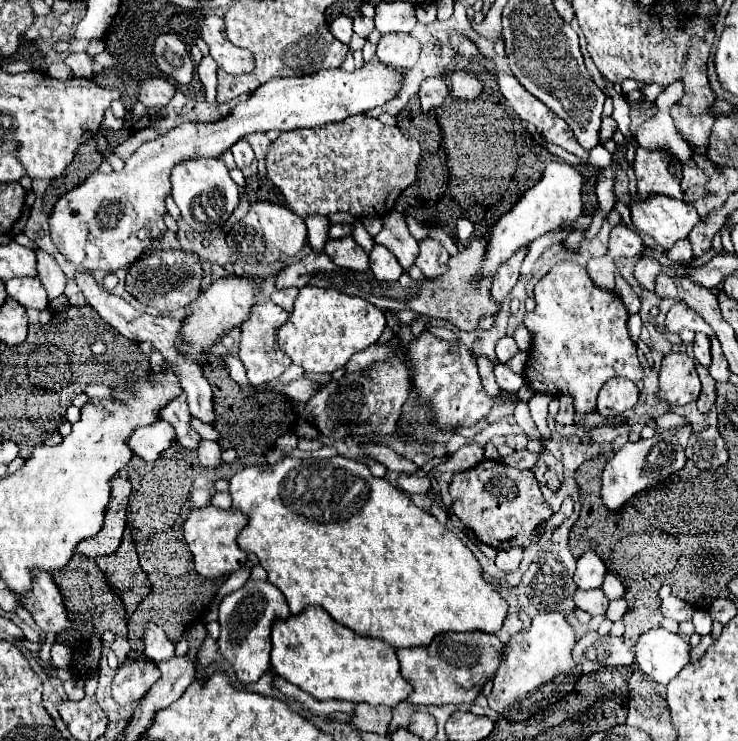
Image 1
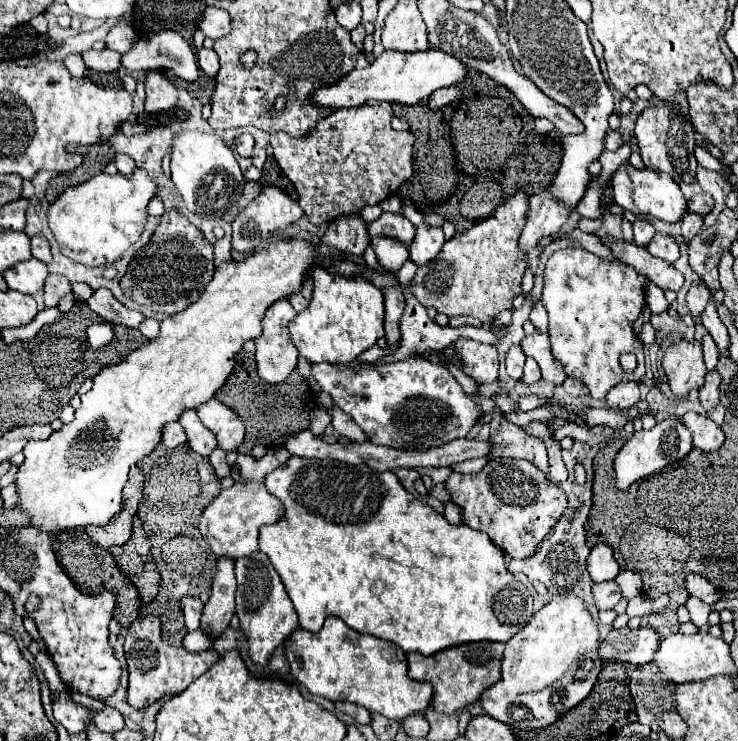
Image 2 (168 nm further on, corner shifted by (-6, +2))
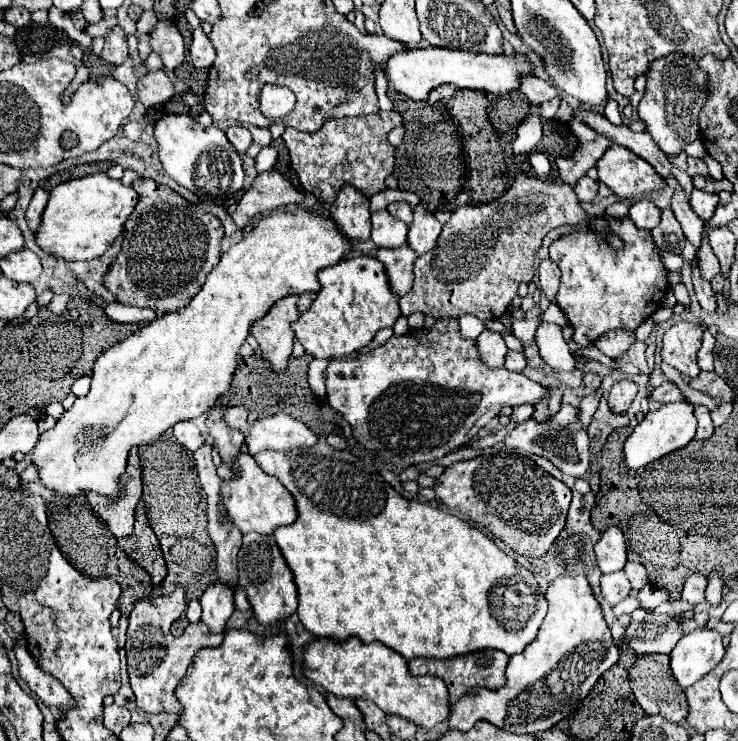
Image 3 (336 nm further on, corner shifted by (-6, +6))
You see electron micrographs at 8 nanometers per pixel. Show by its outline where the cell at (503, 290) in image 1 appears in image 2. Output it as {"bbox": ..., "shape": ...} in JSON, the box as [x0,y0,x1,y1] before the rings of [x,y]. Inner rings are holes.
{"bbox":[518,191,570,253],"shape":[[[540,191],[540,193],[532,195],[528,219],[526,219],[524,231],[520,235],[518,247],[524,253],[530,253],[532,249],[536,249],[542,237],[548,237],[548,235],[554,235],[560,231],[560,227],[568,219],[568,213],[570,211],[560,207],[552,197],[548,197],[548,193]]]}

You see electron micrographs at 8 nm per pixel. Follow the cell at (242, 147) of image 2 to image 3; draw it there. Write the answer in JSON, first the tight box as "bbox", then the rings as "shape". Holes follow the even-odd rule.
{"bbox":[226,125,252,153],"shape":[[[232,125],[232,127],[228,127],[228,129],[226,129],[226,137],[230,139],[230,143],[234,145],[234,149],[236,149],[238,153],[244,153],[244,151],[252,145],[252,135],[250,135],[250,131],[248,131],[246,127],[242,127],[242,125]]]}

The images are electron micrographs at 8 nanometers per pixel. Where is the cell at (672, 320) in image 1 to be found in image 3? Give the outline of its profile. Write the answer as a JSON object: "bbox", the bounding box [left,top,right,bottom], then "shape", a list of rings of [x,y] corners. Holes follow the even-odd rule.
{"bbox":[698,237,720,281],"shape":[[[704,237],[702,241],[702,247],[698,251],[698,265],[700,265],[700,271],[702,271],[702,277],[712,281],[714,275],[720,273],[720,263],[718,263],[718,257],[714,255],[712,247],[708,245],[708,239]]]}

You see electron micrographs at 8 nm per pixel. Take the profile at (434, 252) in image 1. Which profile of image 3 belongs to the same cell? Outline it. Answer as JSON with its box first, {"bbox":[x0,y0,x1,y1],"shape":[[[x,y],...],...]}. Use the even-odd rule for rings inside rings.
{"bbox":[408,203,442,253],"shape":[[[418,203],[414,207],[414,223],[408,231],[408,245],[418,253],[428,253],[434,245],[436,239],[442,231],[440,221],[434,217],[434,213],[430,213],[422,203]]]}

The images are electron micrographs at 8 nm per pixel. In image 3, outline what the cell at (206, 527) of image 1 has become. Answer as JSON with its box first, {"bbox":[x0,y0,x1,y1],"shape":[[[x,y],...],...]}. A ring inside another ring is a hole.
{"bbox":[222,453,296,535],"shape":[[[240,453],[238,455],[238,469],[240,475],[234,481],[222,483],[222,505],[228,511],[228,517],[234,521],[236,527],[240,527],[242,533],[260,531],[262,535],[270,535],[276,527],[290,525],[296,521],[296,503],[290,491],[272,475],[264,473],[252,455]]]}

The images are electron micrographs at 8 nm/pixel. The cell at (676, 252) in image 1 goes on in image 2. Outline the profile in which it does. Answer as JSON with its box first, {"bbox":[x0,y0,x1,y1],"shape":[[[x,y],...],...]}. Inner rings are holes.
{"bbox":[682,213,702,245],"shape":[[[686,213],[684,215],[684,221],[682,221],[682,237],[684,237],[684,243],[690,245],[692,237],[702,229],[702,219],[700,215],[696,213]]]}

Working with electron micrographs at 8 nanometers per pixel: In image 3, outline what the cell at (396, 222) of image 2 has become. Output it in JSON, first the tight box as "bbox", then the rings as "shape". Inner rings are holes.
{"bbox":[388,201,412,225],"shape":[[[396,201],[396,203],[388,205],[388,211],[392,211],[392,215],[400,217],[406,225],[412,223],[412,207],[406,201]]]}

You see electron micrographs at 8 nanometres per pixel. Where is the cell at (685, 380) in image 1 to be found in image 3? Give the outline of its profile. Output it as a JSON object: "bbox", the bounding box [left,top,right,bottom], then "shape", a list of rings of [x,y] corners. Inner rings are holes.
{"bbox":[662,321,704,377],"shape":[[[678,321],[664,333],[662,359],[678,369],[686,377],[696,377],[700,373],[696,365],[696,351],[702,345],[704,329],[690,321]]]}

